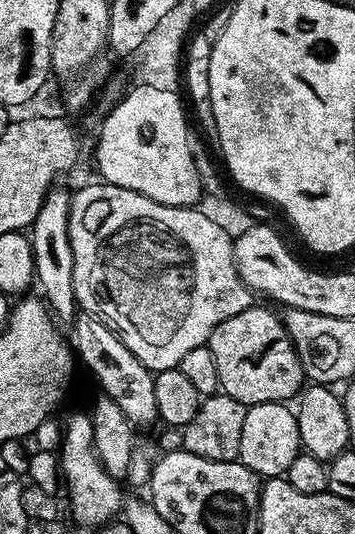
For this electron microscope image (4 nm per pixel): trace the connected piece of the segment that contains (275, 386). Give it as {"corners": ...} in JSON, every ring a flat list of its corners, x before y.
{"corners":[[253,304,246,312,238,312,238,316,230,316,230,320,218,324,209,336,207,346,214,352,214,364,218,364,220,390,247,407,263,402,287,403,295,399,305,385,296,349,283,321,259,304]]}

